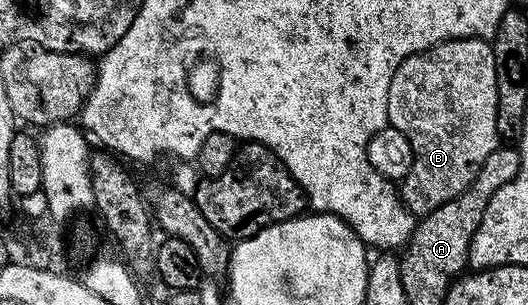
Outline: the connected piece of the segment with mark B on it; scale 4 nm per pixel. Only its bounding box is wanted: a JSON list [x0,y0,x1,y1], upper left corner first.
[387,37,499,219]

